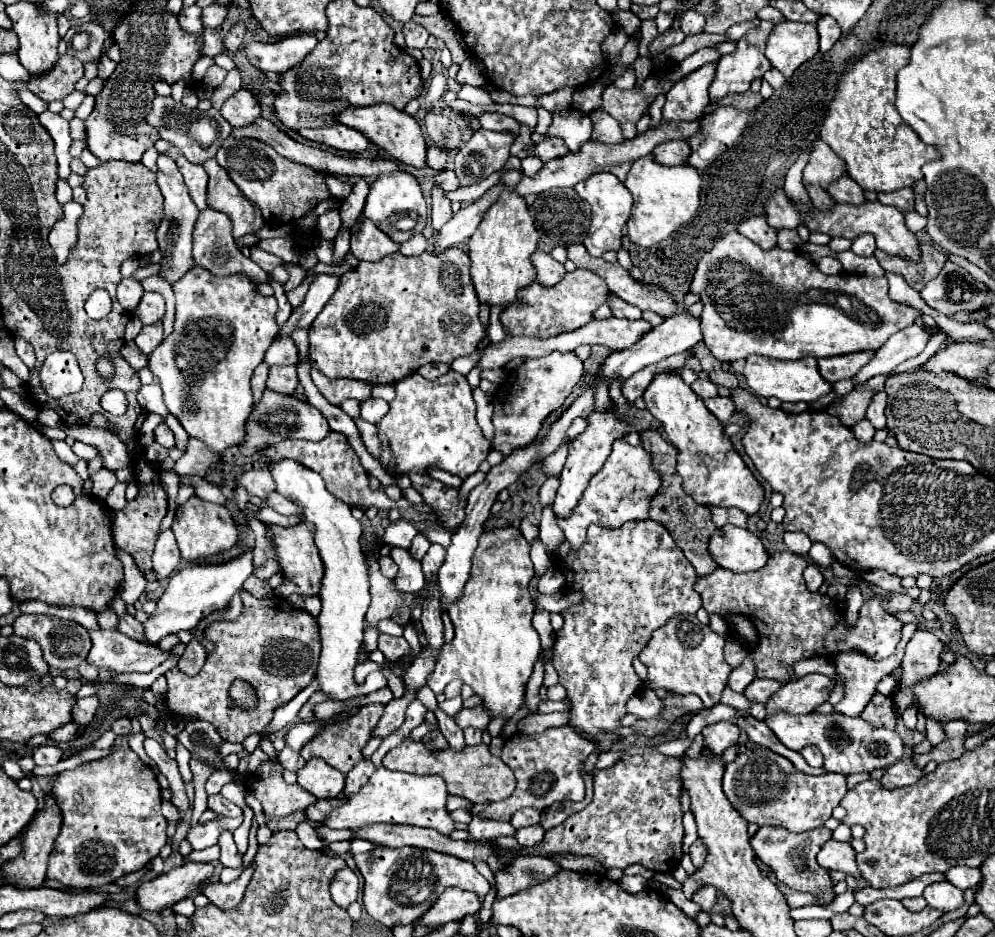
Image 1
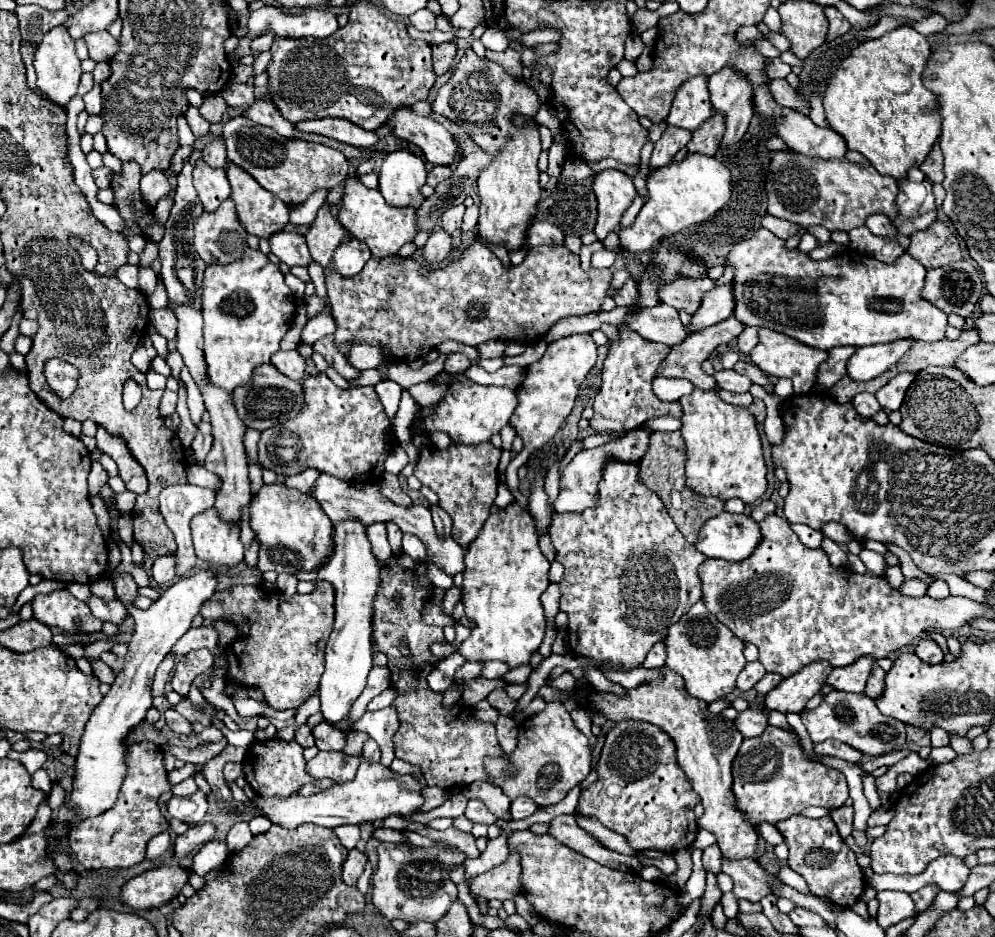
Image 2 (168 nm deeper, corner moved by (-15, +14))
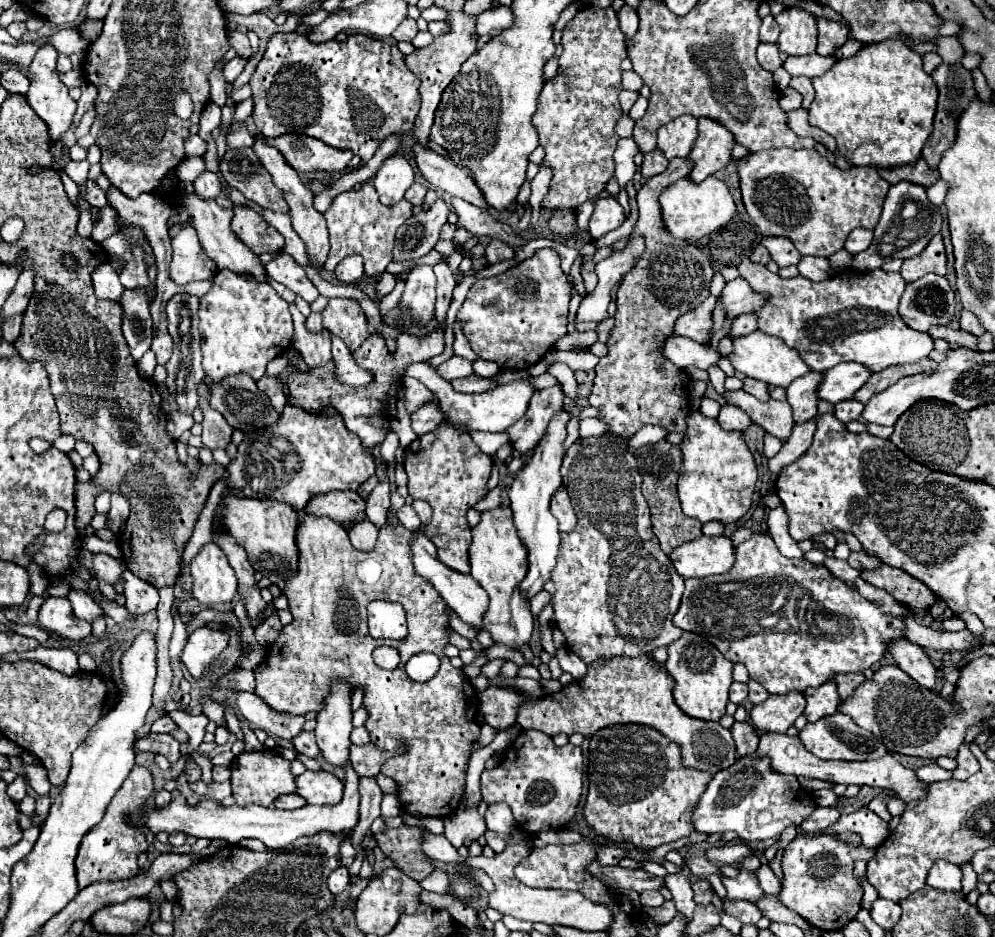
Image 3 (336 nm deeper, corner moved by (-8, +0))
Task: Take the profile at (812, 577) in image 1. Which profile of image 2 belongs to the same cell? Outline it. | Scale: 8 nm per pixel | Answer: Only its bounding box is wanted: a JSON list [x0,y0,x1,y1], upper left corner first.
[791,524,823,548]

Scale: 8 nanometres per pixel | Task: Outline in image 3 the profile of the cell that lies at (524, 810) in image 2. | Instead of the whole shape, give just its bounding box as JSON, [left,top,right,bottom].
[484,802,516,834]

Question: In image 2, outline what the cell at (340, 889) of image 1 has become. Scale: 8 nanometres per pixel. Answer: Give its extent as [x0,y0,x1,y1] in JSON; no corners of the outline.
[343,848,367,886]

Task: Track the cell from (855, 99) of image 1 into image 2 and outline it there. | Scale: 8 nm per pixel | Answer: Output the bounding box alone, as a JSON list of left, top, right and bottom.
[823,26,939,180]

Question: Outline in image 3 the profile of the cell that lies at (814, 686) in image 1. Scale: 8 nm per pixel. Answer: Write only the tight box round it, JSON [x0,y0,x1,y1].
[750,692,804,734]

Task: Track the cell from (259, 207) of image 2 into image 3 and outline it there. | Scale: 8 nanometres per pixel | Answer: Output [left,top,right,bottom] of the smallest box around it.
[232,206,284,256]

